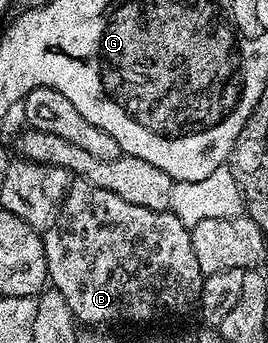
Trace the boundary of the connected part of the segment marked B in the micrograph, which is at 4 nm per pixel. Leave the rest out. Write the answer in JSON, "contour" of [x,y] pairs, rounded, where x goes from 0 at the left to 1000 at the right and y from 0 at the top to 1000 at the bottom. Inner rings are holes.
{"contour":[[[272,525],[254,542],[254,563],[239,571],[239,589],[224,595],[209,641],[160,671],[164,729],[172,732],[172,767],[179,770],[179,819],[261,883],[261,907],[272,927],[313,953],[418,953],[444,936],[552,936],[582,913],[593,889],[612,889],[627,913],[672,913],[735,886],[746,875],[754,825],[769,799],[739,778],[739,752],[724,743],[724,714],[705,659],[679,650],[634,615],[560,615],[545,603],[515,603],[500,592],[470,592],[470,580],[440,580],[425,557],[396,557],[381,545],[351,545],[328,528]]]}

